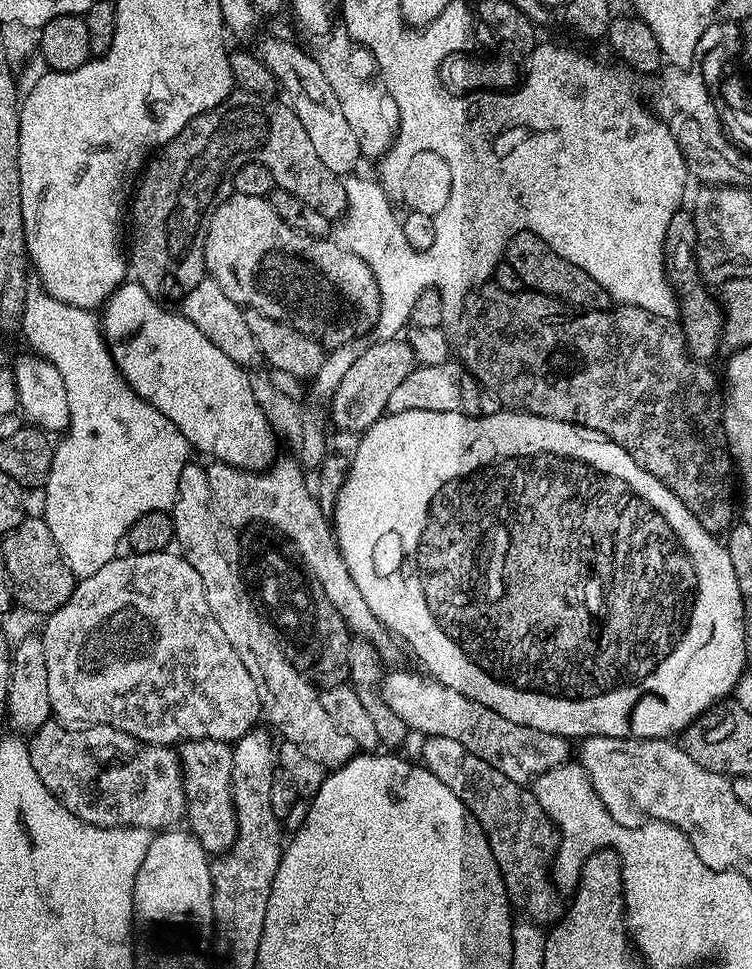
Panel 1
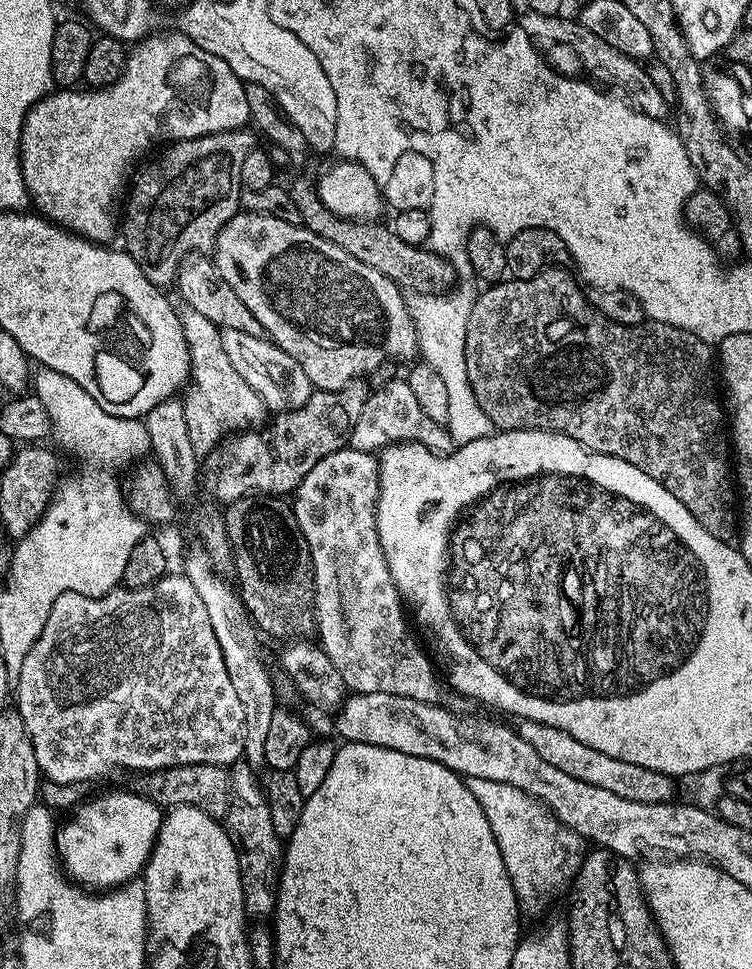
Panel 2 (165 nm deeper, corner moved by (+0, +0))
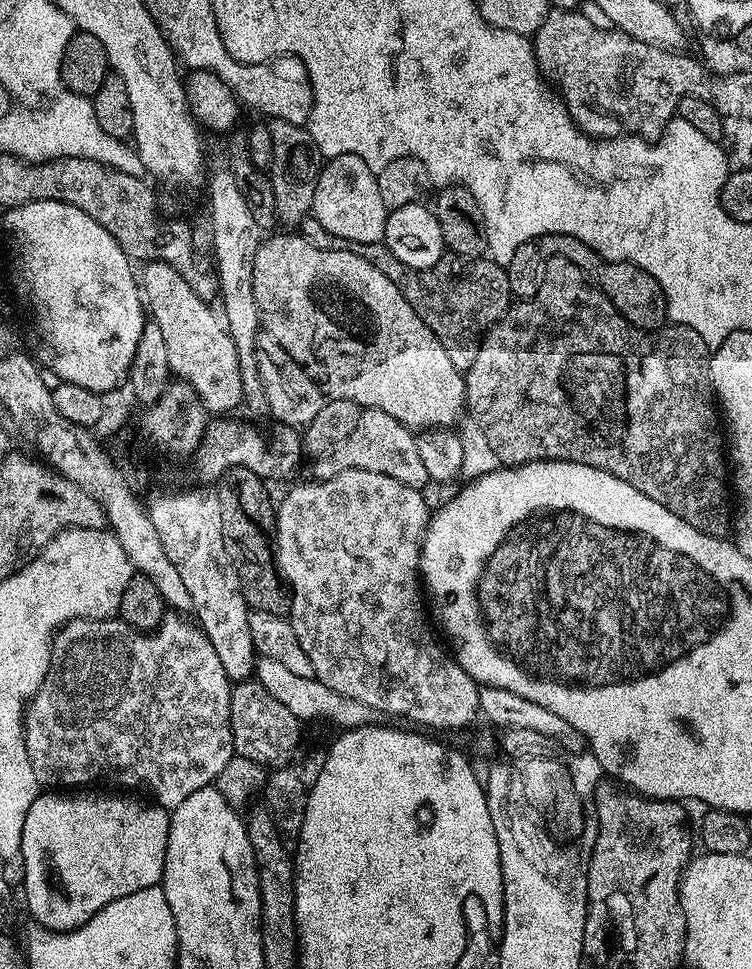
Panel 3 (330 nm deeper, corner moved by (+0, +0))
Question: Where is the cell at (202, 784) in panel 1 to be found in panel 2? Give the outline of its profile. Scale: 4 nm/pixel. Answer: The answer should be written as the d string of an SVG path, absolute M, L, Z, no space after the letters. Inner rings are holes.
M243 758L231 765L232 801L222 823L238 854L245 917L249 921L256 920L252 922L264 922L267 916L269 919L276 911L276 890L280 887L280 867L284 865L285 845L282 843L281 836L274 834L274 822L270 822L270 806L264 797L264 789L258 776L256 780L256 776L252 772L255 772L253 765Z

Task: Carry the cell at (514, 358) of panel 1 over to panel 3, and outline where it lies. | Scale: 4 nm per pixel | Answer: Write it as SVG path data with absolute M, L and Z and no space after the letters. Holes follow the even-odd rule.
M555 256L550 258L550 262L546 262L544 281L538 294L534 294L534 298L529 300L516 300L507 314L484 333L478 358L474 358L474 366L467 369L464 376L464 399L470 416L472 412L471 419L482 430L482 434L486 434L486 442L490 442L490 447L497 454L501 465L529 464L531 460L569 460L589 464L630 482L630 486L642 490L646 498L654 498L654 502L666 506L670 514L678 514L682 522L711 536L724 538L729 535L734 524L734 496L730 491L730 464L726 459L726 436L722 431L722 416L712 391L711 361L712 352L706 342L702 342L698 330L669 323L654 332L640 331L630 322L626 322L626 318L622 318L622 314L612 305L612 300L606 298L603 290L596 287L582 269L566 258Z

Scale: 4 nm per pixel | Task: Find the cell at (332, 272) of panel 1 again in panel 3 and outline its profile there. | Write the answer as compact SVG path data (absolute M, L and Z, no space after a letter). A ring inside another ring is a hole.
M303 234L295 235L272 236L269 240L267 237L252 259L254 302L258 302L263 331L268 332L270 338L274 338L274 342L278 342L278 346L282 346L282 350L286 350L286 354L290 354L290 358L294 358L294 362L298 362L298 366L302 366L302 370L306 370L306 374L310 374L310 378L324 391L325 397L329 400L350 399L351 402L360 404L362 409L382 410L386 414L390 414L392 418L398 418L398 422L402 422L402 426L413 430L451 429L453 426L459 425L461 423L460 415L465 415L466 412L464 376L461 369L456 368L454 362L450 362L450 354L446 354L446 346L442 346L442 342L438 342L438 338L432 333L430 326L426 326L426 322L422 322L422 318L414 310L414 306L410 306L410 302L406 302L406 298L398 290L398 286L394 286L394 282L390 282L390 278L386 278L386 274L382 274L382 270L378 270L378 266L374 266L366 258L354 254L351 247L321 246L310 242Z

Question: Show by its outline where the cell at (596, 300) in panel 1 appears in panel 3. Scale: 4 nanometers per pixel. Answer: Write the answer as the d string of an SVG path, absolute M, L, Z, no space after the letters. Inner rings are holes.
M566 234L535 236L522 242L522 246L514 250L514 258L510 258L506 267L510 278L510 290L516 300L529 300L534 298L534 294L538 294L544 281L546 262L550 262L550 258L555 256L566 258L574 262L574 266L582 269L588 275L588 279L603 290L606 298L612 300L612 305L622 314L622 318L626 318L626 322L630 322L640 331L654 332L669 323L668 303L656 277L636 264L629 264L627 260L605 260L590 246L586 246L586 242Z

